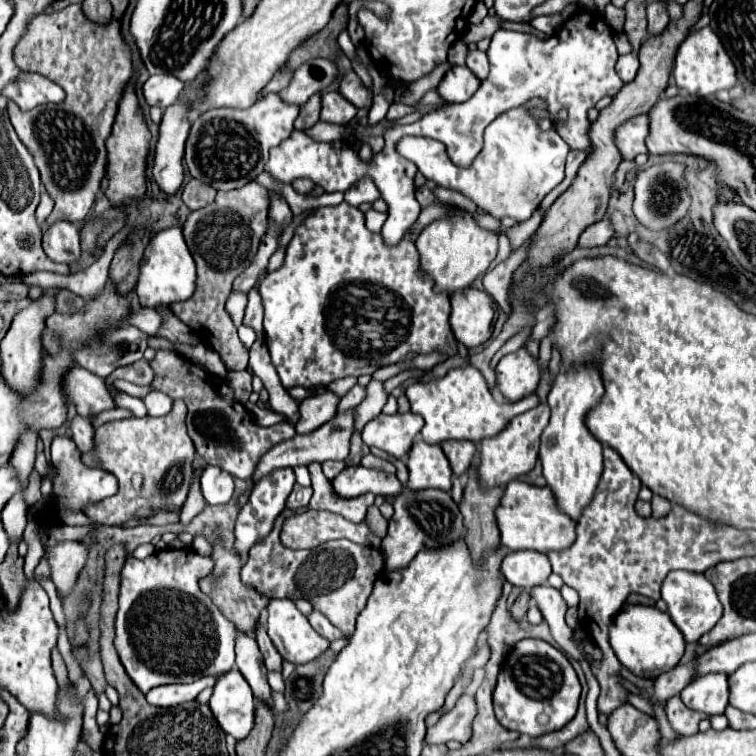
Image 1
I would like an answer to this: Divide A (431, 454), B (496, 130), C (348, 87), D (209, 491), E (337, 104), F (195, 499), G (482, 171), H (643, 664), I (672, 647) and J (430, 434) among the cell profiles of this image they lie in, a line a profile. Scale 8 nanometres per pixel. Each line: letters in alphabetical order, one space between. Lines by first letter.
A
B G
C
D
E
F
H I
J

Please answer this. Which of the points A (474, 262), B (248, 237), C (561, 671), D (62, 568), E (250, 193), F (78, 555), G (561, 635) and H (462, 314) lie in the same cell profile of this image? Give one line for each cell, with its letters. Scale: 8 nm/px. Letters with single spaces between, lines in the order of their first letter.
A
B E
C
D F
G
H

